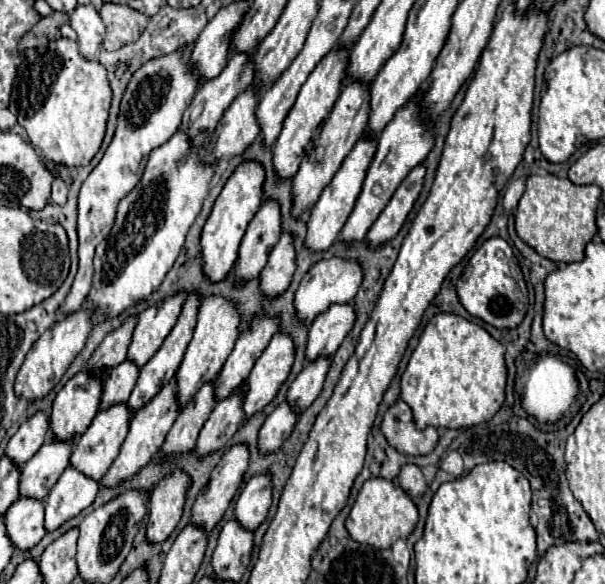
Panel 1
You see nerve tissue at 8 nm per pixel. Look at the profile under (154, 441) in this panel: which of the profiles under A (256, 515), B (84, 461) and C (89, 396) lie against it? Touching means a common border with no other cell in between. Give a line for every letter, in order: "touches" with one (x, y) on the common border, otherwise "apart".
A: apart
B: touches (118, 451)
C: apart

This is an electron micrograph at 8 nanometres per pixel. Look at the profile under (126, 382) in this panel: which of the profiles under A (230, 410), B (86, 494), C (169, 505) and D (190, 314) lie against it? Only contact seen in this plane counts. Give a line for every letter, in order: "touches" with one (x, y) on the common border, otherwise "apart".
A: apart
B: apart
C: apart
D: touches (134, 385)

